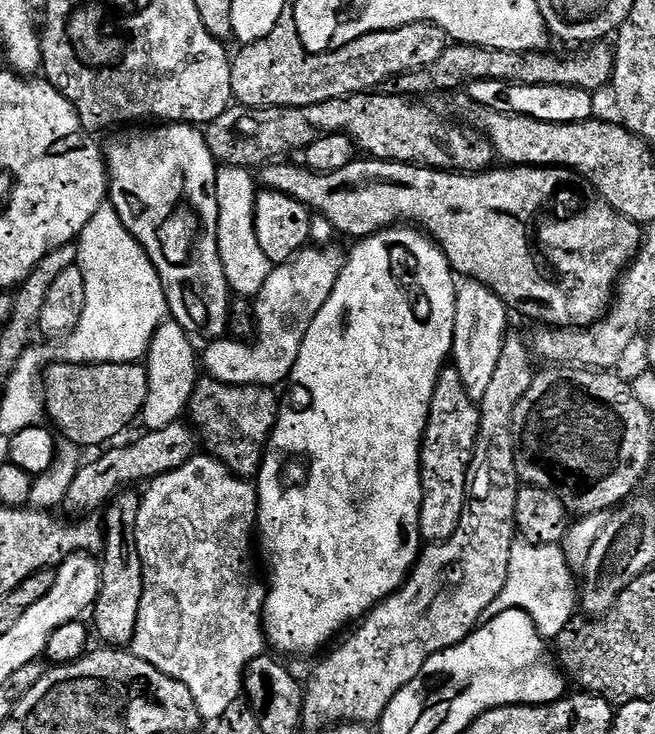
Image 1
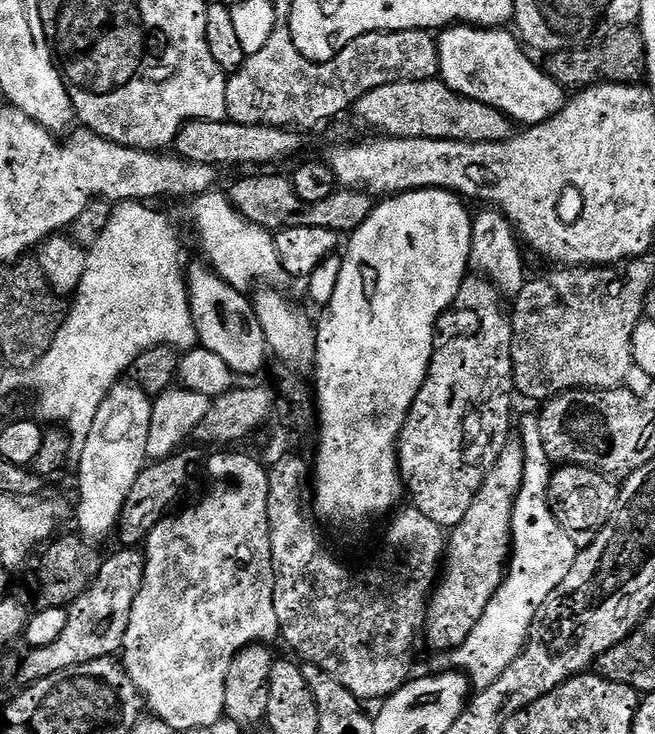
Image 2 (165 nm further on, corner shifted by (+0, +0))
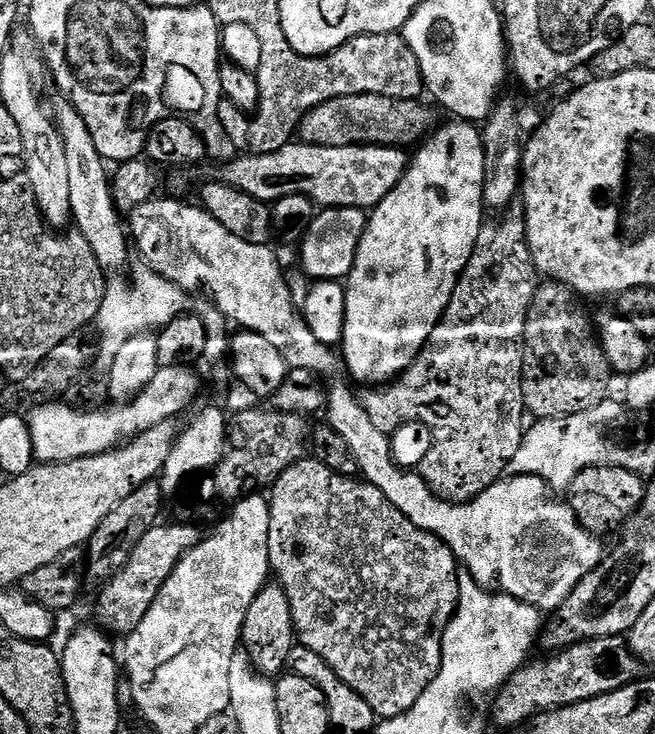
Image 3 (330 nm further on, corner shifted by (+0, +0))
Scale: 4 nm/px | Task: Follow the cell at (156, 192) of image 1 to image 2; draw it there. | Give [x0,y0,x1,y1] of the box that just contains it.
[186,262,270,376]

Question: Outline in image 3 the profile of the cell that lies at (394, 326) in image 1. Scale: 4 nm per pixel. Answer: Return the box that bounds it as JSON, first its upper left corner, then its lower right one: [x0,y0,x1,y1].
[342,123,486,386]

